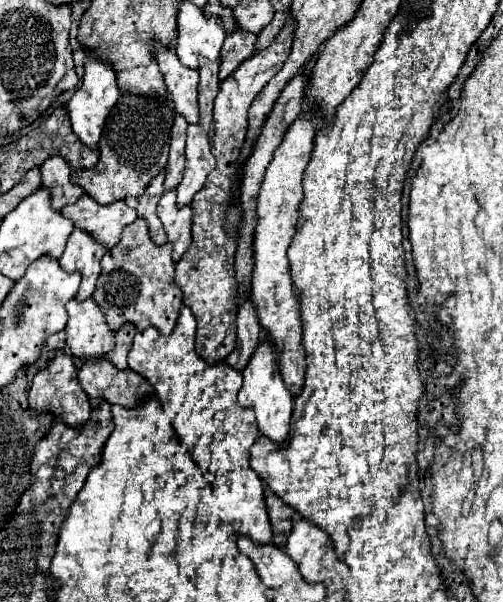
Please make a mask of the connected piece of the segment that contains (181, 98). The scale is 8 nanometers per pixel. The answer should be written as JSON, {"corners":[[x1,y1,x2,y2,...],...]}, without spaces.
{"corners":[[159,41,151,43,151,53,155,55,159,69,165,77,167,91,175,103,175,111,183,115,189,123,198,123,198,70,181,65,173,47,165,47]]}

